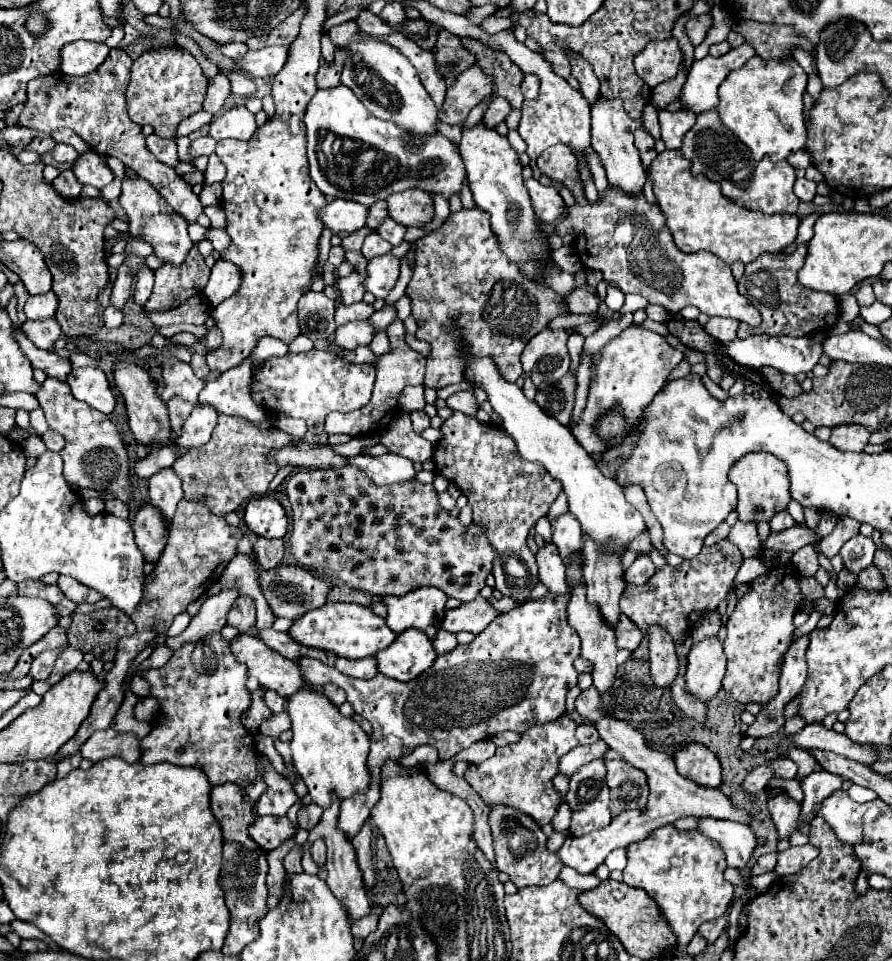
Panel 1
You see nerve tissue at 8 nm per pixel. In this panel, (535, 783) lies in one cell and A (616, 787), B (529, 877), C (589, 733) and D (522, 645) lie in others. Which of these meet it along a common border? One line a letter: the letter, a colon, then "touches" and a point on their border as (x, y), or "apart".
A: apart
B: touches (518, 810)
C: touches (575, 735)
D: touches (541, 723)

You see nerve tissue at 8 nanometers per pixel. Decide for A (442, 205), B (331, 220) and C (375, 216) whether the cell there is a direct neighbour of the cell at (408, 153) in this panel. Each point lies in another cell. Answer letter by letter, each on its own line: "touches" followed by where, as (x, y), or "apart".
A: touches (442, 195)
B: touches (353, 200)
C: touches (377, 201)

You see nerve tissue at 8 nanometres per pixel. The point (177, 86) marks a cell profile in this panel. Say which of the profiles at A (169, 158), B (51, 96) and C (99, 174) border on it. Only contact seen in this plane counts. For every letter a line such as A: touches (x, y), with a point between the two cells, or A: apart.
A: touches (162, 136)
B: touches (126, 100)
C: apart

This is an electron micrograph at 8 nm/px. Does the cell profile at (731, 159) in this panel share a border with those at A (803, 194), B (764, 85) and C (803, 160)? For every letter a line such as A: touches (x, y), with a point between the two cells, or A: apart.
A: touches (793, 191)
B: touches (746, 144)
C: touches (790, 164)

